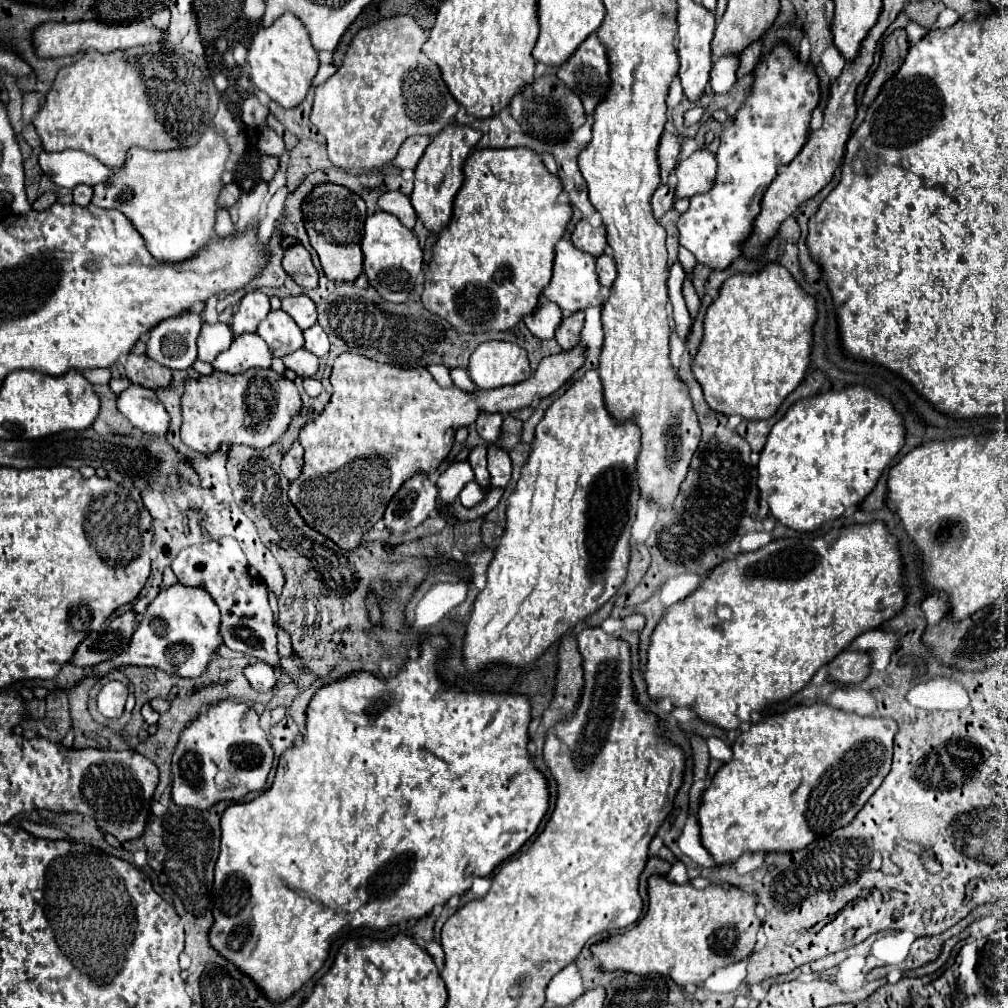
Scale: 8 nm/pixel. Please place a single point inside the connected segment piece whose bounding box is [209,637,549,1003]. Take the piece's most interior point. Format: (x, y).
(404, 790)

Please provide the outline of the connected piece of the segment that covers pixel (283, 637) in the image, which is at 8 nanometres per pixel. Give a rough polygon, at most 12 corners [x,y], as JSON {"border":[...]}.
{"border":[[279,629],[277,639],[279,639],[279,653],[287,659],[293,653],[291,637],[287,631]]}

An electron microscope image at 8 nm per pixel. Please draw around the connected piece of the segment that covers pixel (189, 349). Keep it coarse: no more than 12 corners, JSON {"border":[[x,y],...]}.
{"border":[[201,315],[163,319],[145,353],[169,369],[197,359]]}

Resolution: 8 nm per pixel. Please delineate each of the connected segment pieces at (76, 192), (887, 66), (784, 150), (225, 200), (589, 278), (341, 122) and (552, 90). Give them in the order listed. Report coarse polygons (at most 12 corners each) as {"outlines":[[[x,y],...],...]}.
{"outlines":[[[87,185],[73,189],[75,204],[85,207],[91,202],[93,189]],[[907,31],[885,37],[881,63],[863,105],[873,103],[883,83],[901,69],[909,51]],[[777,43],[725,125],[679,243],[727,269],[805,145],[819,77]],[[235,183],[225,185],[217,197],[219,209],[237,203],[241,191]],[[555,245],[543,295],[565,315],[603,305],[595,257]],[[411,15],[353,37],[311,123],[375,169],[459,103]],[[557,75],[537,77],[509,109],[523,133],[567,141],[587,119]]]}

